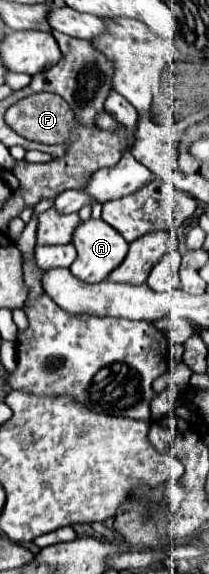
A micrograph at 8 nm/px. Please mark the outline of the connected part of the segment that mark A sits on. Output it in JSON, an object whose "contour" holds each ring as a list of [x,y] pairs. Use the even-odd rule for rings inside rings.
{"contour":[[[94,218],[78,224],[78,228],[74,230],[74,236],[72,236],[72,244],[76,246],[78,256],[72,262],[70,272],[88,284],[102,282],[118,264],[122,264],[122,260],[128,252],[128,242],[112,226],[108,226],[104,220],[94,220]]]}

